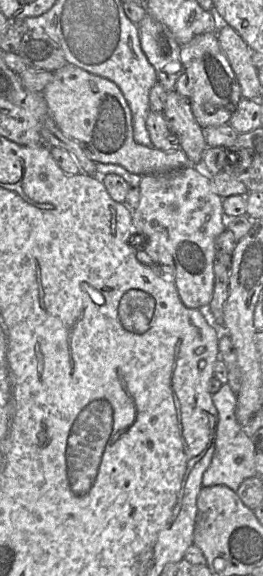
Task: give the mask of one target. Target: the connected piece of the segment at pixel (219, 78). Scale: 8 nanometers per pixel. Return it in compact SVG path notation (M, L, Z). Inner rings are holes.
M211 32L197 35L187 44L181 45L180 61L182 64L182 73L176 81L175 89L180 95L187 98L192 113L199 125L202 128L207 128L229 124L229 120L243 96L238 79L219 45L216 33Z

